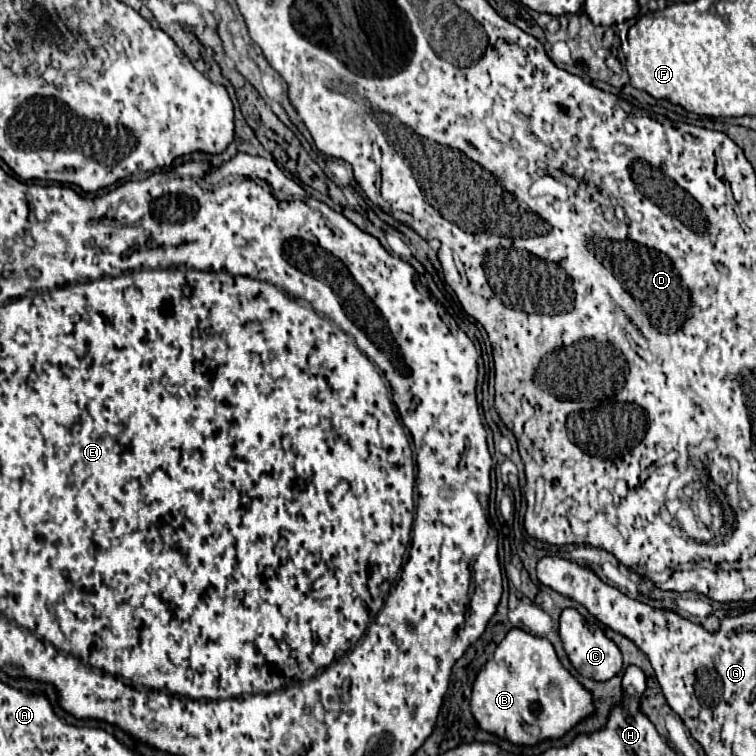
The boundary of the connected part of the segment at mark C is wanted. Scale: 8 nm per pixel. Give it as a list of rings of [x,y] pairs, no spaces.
[[[564,609],[558,625],[560,625],[558,633],[562,639],[564,651],[580,675],[590,677],[594,681],[608,681],[622,669],[620,649],[602,633],[602,629],[598,625],[588,625],[576,609]]]

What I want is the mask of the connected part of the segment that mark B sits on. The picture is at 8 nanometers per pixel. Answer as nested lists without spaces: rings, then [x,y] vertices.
[[[516,627],[506,633],[506,637],[500,641],[500,645],[492,653],[492,657],[478,671],[476,681],[472,685],[470,707],[472,707],[474,719],[478,721],[478,725],[484,731],[494,733],[502,739],[508,739],[516,745],[534,745],[544,739],[560,739],[578,721],[592,715],[592,711],[594,711],[590,691],[586,691],[562,667],[552,643],[546,637],[538,637],[538,635],[532,635],[532,633],[528,633],[524,629],[516,629]]]

